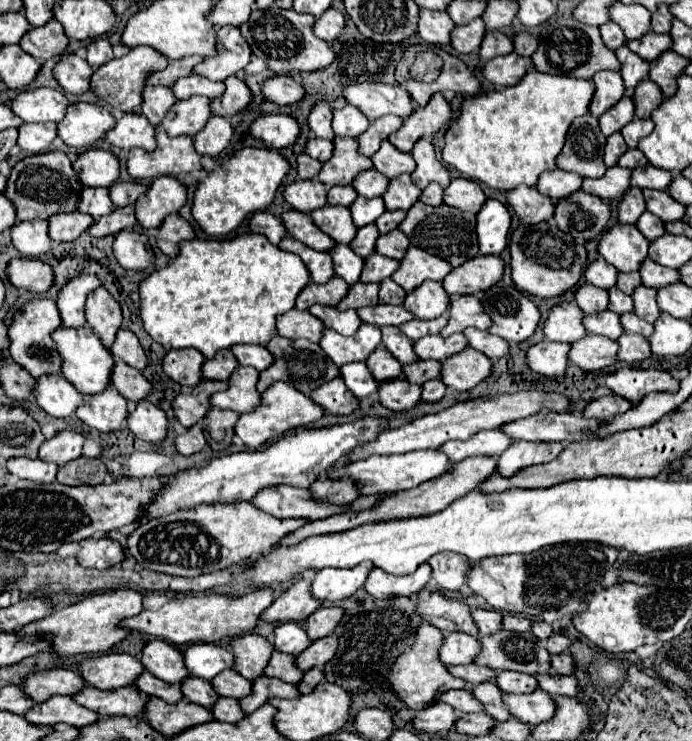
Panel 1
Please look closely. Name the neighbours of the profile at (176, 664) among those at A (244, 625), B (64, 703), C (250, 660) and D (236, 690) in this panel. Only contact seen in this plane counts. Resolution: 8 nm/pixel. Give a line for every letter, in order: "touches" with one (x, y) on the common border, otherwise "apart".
A: touches (166, 642)
B: apart
C: apart
D: apart

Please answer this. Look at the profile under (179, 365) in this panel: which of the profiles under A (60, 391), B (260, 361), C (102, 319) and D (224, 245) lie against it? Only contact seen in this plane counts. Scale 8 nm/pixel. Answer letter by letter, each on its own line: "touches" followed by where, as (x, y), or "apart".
A: apart
B: apart
C: apart
D: touches (188, 347)

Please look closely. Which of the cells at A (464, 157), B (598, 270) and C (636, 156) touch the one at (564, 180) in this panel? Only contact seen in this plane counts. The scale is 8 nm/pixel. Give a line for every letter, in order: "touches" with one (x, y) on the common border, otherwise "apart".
A: touches (542, 172)
B: apart
C: apart

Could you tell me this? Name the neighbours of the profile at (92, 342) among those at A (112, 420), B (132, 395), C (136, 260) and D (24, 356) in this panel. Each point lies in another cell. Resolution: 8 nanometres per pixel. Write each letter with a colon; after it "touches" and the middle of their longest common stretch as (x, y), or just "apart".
A: touches (96, 392)
B: touches (111, 370)
C: apart
D: touches (56, 349)

